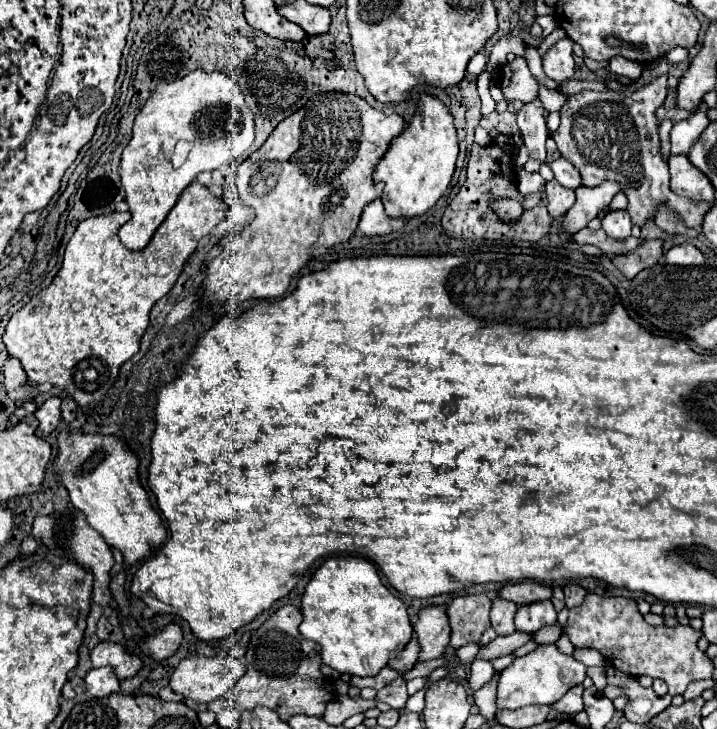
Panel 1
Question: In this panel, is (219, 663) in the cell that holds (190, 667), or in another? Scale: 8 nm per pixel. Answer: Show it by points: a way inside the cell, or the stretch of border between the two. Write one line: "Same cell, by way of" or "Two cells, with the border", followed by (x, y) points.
Same cell, by way of (189, 673)

